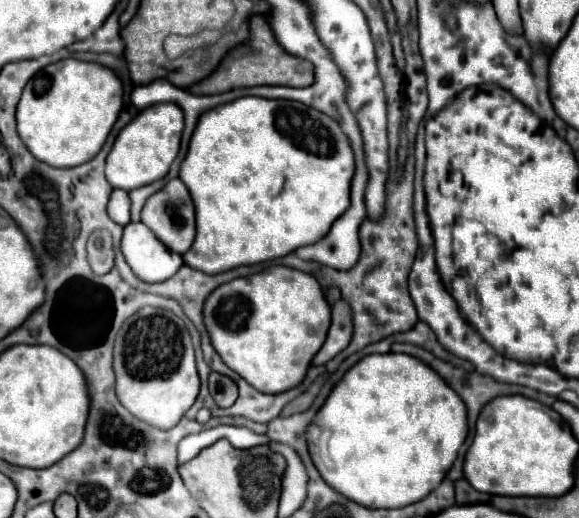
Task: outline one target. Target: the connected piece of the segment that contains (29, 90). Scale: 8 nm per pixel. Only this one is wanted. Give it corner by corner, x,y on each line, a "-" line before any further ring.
64,59
40,69
24,87
16,109
16,129
28,151
52,167
76,167
90,161
104,145
122,109
122,83
106,67
78,59

